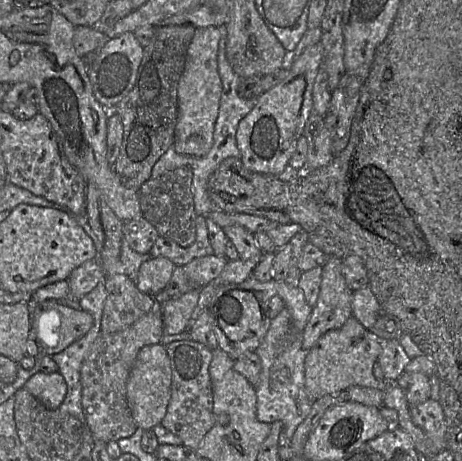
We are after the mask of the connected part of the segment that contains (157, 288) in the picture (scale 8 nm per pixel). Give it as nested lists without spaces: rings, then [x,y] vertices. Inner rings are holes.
[[[151,258],[142,263],[136,285],[152,297],[162,292],[172,278],[176,265],[167,258]]]

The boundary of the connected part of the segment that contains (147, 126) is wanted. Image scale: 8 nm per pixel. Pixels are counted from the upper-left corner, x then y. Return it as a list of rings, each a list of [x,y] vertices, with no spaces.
[[[190,24],[154,28],[151,42],[143,48],[133,89],[112,110],[119,116],[123,128],[123,139],[114,170],[129,190],[139,192],[141,186],[151,179],[155,164],[174,146],[178,83],[195,30]]]

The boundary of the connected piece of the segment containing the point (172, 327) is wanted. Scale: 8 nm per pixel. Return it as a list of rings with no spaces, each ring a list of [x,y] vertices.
[[[195,289],[176,298],[170,298],[162,305],[163,333],[177,335],[185,332],[198,305],[200,289]]]

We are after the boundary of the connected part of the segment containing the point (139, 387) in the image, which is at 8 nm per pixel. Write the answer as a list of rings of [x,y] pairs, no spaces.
[[[159,344],[141,348],[131,368],[127,382],[127,401],[133,419],[138,427],[151,430],[166,415],[171,397],[172,370],[166,346]]]

